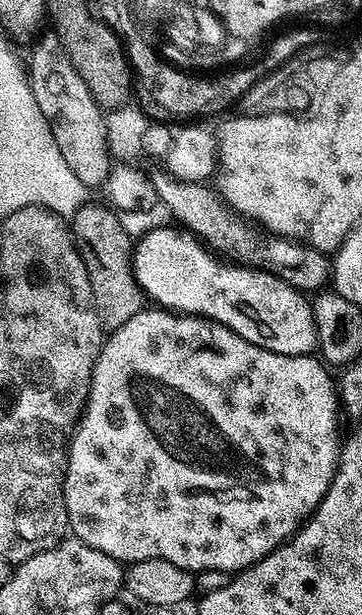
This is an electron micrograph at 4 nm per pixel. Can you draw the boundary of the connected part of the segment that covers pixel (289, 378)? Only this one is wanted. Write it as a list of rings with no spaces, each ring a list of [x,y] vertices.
[[[150,306],[150,309],[148,308],[149,307],[145,310],[138,311],[136,314],[132,315],[132,318],[128,318],[119,328],[113,329],[113,331],[105,337],[102,349],[98,355],[98,361],[94,367],[92,382],[90,383],[90,396],[86,400],[86,407],[83,411],[82,419],[79,420],[78,427],[74,430],[74,435],[70,437],[68,455],[66,457],[64,502],[66,503],[68,518],[70,519],[69,531],[73,533],[77,539],[84,541],[88,546],[92,546],[96,550],[100,550],[104,554],[116,558],[120,562],[125,562],[127,565],[132,565],[136,563],[137,560],[164,558],[168,562],[176,562],[176,566],[187,568],[188,571],[195,574],[203,572],[204,570],[224,570],[231,574],[237,574],[241,572],[242,569],[249,568],[250,565],[256,563],[257,560],[264,559],[265,556],[274,551],[278,545],[286,543],[286,541],[309,520],[310,515],[318,509],[319,502],[324,498],[324,494],[332,482],[334,472],[338,468],[340,459],[340,439],[338,440],[340,401],[335,377],[333,380],[333,378],[330,377],[331,369],[327,367],[321,359],[315,358],[313,355],[289,356],[288,354],[276,354],[272,350],[264,350],[260,346],[256,346],[252,342],[240,338],[240,334],[228,330],[223,324],[214,323],[213,320],[163,310],[158,306]]]

